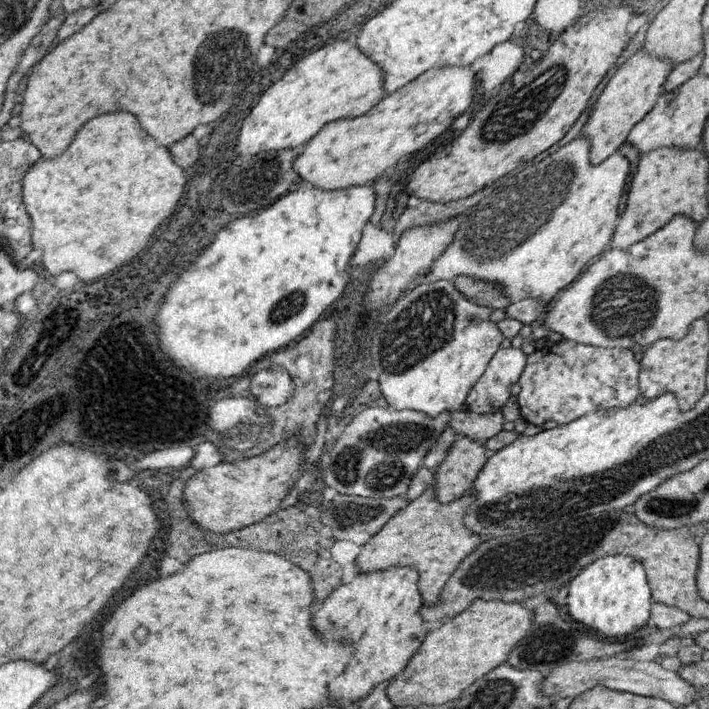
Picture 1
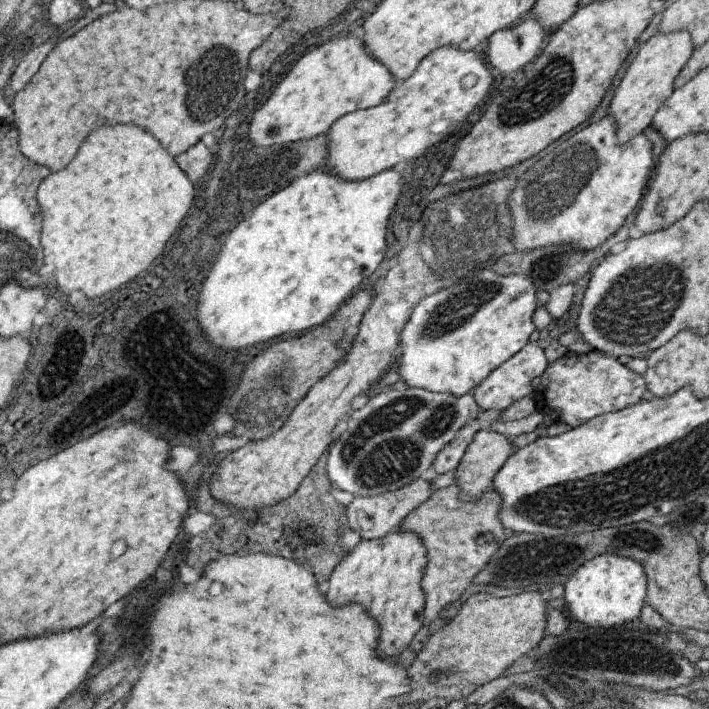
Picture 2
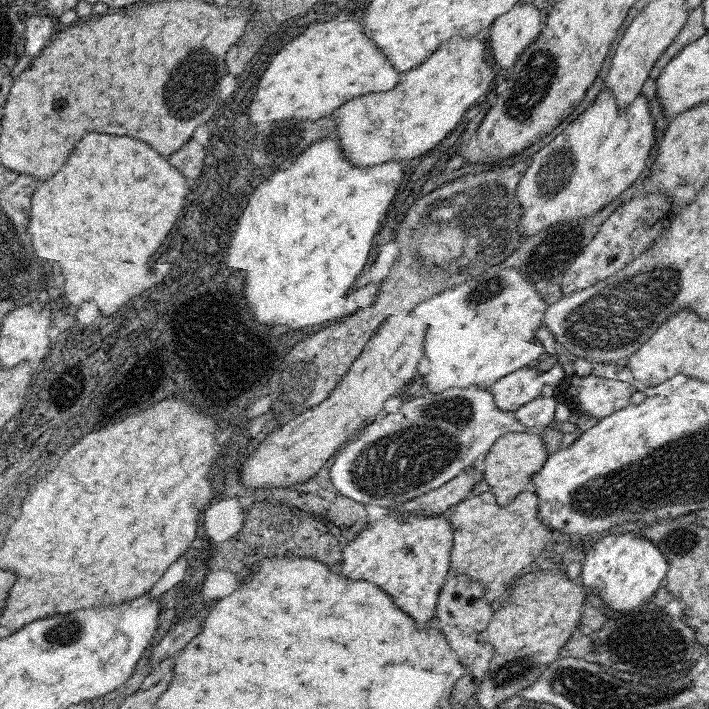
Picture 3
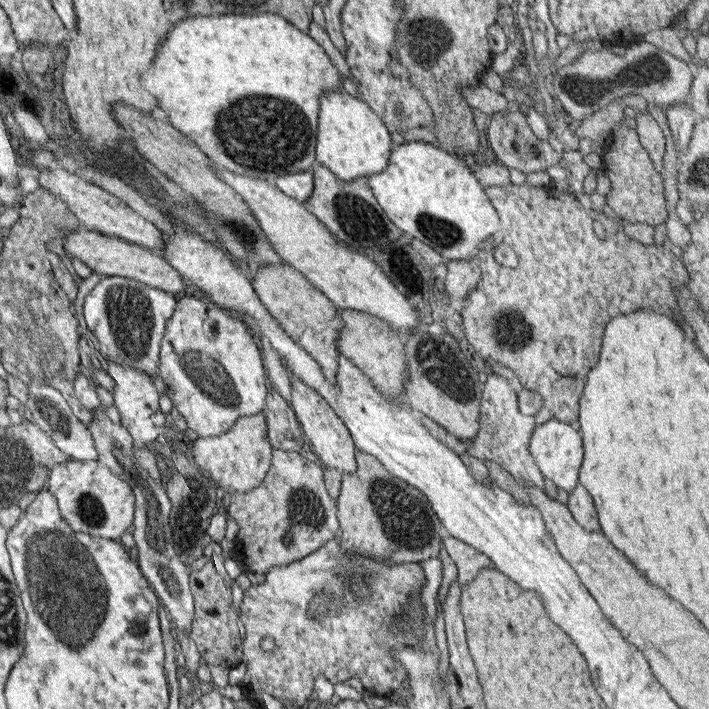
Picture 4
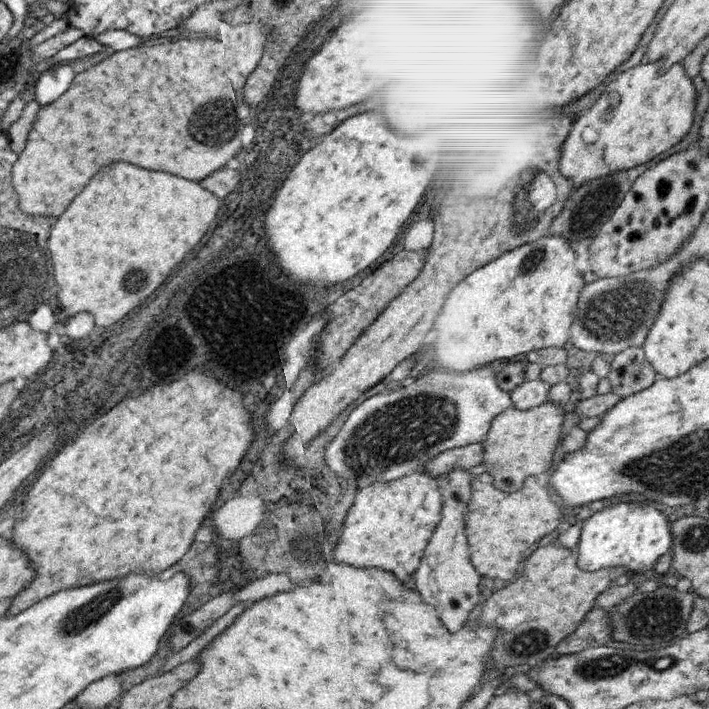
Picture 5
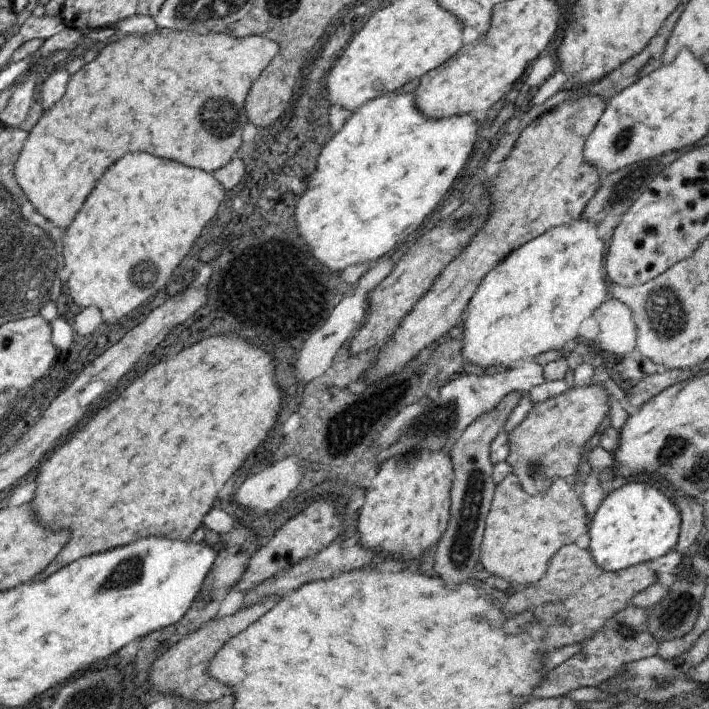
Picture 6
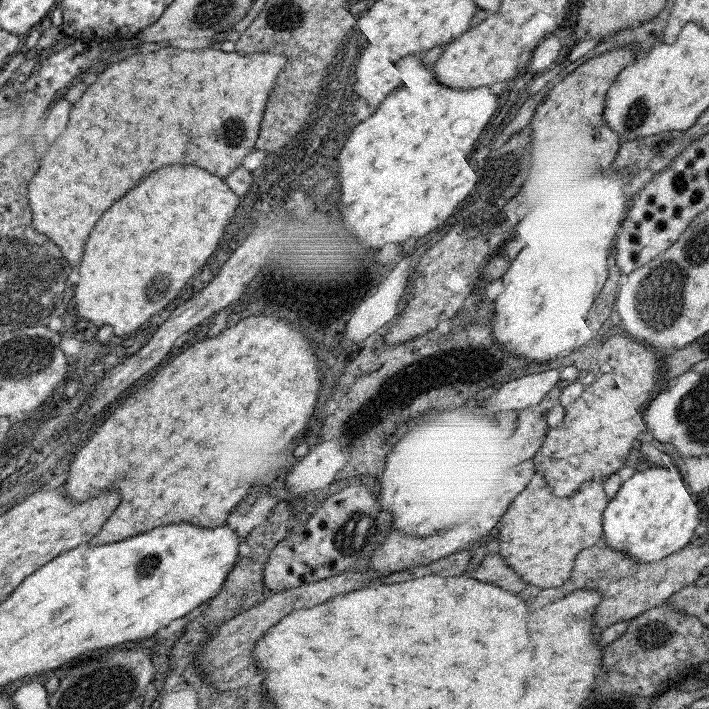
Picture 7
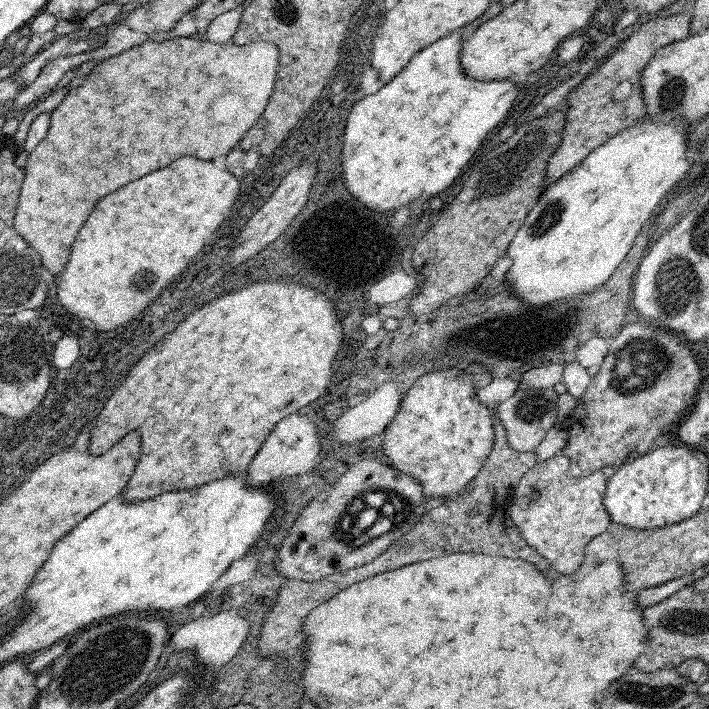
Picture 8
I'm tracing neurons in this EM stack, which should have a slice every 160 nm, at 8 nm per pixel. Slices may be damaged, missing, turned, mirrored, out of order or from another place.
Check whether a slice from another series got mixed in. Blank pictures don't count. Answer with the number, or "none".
4

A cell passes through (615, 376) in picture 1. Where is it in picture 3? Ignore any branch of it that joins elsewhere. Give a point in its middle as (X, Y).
(595, 397)

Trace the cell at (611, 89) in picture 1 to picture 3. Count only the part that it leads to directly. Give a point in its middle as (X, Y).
(645, 38)

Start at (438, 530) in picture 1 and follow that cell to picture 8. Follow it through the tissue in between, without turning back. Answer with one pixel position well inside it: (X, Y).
(556, 514)

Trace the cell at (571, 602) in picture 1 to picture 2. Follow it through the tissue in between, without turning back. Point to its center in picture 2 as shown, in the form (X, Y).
(608, 591)

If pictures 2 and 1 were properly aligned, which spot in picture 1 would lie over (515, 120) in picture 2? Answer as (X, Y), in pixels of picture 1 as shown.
(518, 122)

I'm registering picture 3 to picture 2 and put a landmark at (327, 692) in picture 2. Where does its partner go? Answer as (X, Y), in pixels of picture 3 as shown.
(333, 690)

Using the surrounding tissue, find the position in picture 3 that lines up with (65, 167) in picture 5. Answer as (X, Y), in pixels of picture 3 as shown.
(51, 149)

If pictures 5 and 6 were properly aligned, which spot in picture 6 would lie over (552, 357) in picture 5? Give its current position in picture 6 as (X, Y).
(557, 361)

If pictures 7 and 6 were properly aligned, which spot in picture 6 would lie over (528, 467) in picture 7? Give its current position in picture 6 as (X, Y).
(521, 458)

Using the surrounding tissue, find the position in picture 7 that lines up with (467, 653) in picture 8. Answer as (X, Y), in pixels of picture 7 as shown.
(472, 665)

